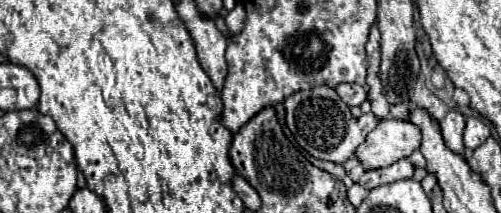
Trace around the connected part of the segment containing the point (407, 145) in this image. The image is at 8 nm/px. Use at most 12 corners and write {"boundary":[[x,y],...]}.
{"boundary":[[381,121],[355,151],[365,171],[409,157],[421,133]]}

